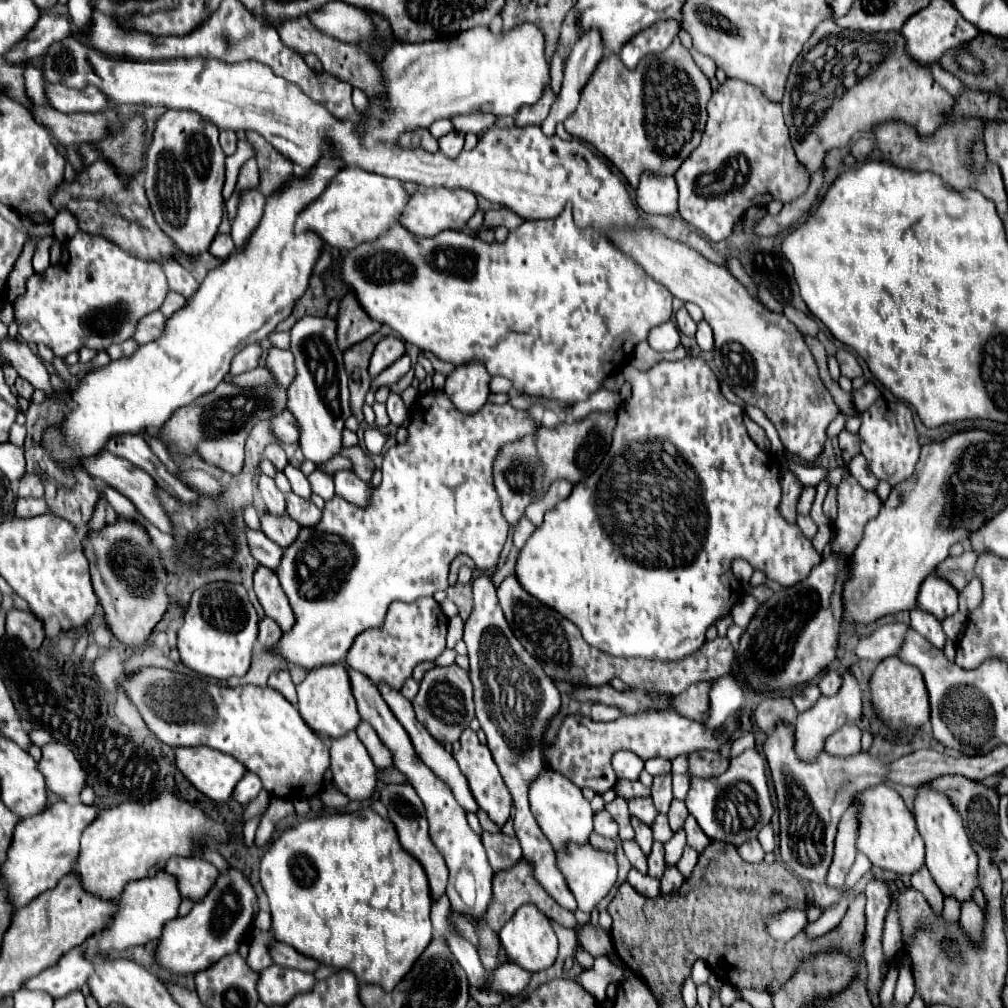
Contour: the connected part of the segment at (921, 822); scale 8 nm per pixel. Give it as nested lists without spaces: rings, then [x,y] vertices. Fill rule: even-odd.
[[[919,785],[915,799],[915,823],[925,841],[925,867],[943,897],[953,897],[959,903],[971,901],[977,887],[977,855],[971,849],[963,821],[951,801],[945,795],[931,791],[927,785]]]

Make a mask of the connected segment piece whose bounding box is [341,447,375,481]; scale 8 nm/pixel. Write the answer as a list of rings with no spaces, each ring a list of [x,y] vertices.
[[[345,447],[341,451],[341,455],[351,457],[353,467],[355,467],[355,475],[359,475],[359,479],[363,479],[363,481],[369,481],[371,479],[373,471],[375,471],[375,463],[371,461],[371,457],[361,447],[349,447],[349,449]]]

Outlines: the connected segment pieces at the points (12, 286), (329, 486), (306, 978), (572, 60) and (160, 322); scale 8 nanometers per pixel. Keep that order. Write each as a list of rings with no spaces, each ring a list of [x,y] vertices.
[[[35,239],[27,241],[23,253],[19,255],[19,259],[17,259],[17,263],[15,263],[15,267],[13,267],[11,275],[9,275],[9,287],[7,287],[7,299],[9,299],[9,301],[17,299],[17,295],[25,291],[27,279],[35,273],[33,267],[31,267],[31,257],[33,257],[35,245],[37,245]]]
[[[315,469],[307,479],[309,479],[309,483],[311,483],[311,487],[313,487],[313,493],[315,493],[315,495],[319,495],[323,501],[333,499],[335,491],[333,491],[333,479],[331,479],[329,475],[325,475],[323,471]]]
[[[267,967],[259,973],[259,999],[265,1005],[287,1005],[295,995],[311,991],[315,977],[311,973],[285,969],[285,967]]]
[[[591,29],[579,37],[571,55],[565,61],[565,71],[563,71],[565,79],[561,85],[561,93],[557,101],[553,103],[549,117],[541,123],[541,131],[547,137],[555,135],[555,125],[565,121],[575,111],[579,103],[579,95],[583,87],[587,85],[587,81],[591,79],[591,73],[599,65],[603,53],[605,53],[605,47],[603,47],[603,39],[599,31]]]
[[[155,311],[155,313],[149,313],[145,319],[141,319],[141,323],[137,325],[137,331],[135,331],[135,341],[139,345],[143,343],[151,343],[155,339],[159,339],[159,335],[163,333],[163,327],[165,327],[165,315],[161,311]]]

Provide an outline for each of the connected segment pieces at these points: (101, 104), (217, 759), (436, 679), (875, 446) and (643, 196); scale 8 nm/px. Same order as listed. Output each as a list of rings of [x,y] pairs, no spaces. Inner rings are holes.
[[[43,77],[43,87],[45,87],[47,103],[61,113],[73,113],[73,111],[97,113],[107,107],[103,93],[95,91],[95,87],[71,89],[71,87],[63,87],[61,83],[49,83],[45,77]]]
[[[211,747],[175,749],[175,767],[203,795],[213,801],[227,801],[245,775],[245,767]]]
[[[457,665],[451,667],[435,667],[427,671],[427,675],[421,681],[417,697],[411,701],[415,715],[419,723],[431,733],[433,739],[437,739],[443,745],[451,745],[459,739],[465,727],[469,727],[471,719],[475,717],[473,709],[473,685],[469,679],[469,673]]]
[[[881,397],[861,415],[861,421],[861,453],[865,455],[871,473],[879,481],[887,481],[889,485],[897,485],[903,479],[911,477],[921,451],[917,443],[917,431],[913,425],[911,409],[903,401],[885,401]]]
[[[643,173],[635,193],[635,201],[647,215],[675,215],[677,213],[675,177]]]

